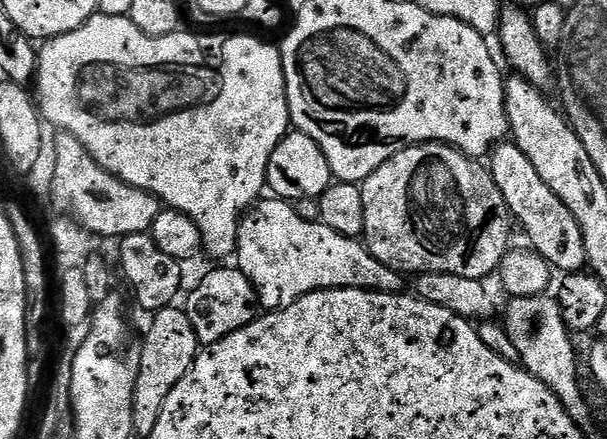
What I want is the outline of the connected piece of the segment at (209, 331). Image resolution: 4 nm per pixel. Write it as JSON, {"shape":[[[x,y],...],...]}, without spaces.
{"shape":[[[238,267],[209,270],[196,283],[195,290],[189,293],[186,294],[185,311],[189,315],[189,323],[193,323],[193,331],[197,331],[200,346],[206,347],[233,335],[233,331],[245,327],[257,316],[255,288]]]}

